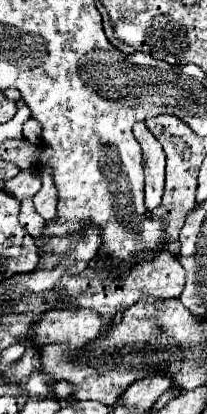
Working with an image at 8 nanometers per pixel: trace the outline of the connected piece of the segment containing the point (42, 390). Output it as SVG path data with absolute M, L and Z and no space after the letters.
M32 373L28 383L26 383L26 391L30 395L36 395L36 397L56 397L54 395L54 389L48 387L48 383L40 377L40 373Z

